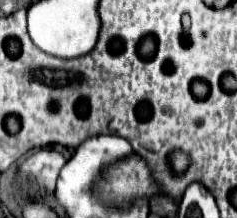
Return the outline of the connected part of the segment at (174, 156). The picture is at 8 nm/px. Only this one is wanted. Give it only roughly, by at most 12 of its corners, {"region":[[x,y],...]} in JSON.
{"region":[[183,151],[171,153],[171,165],[177,175],[189,169],[189,155]]}

